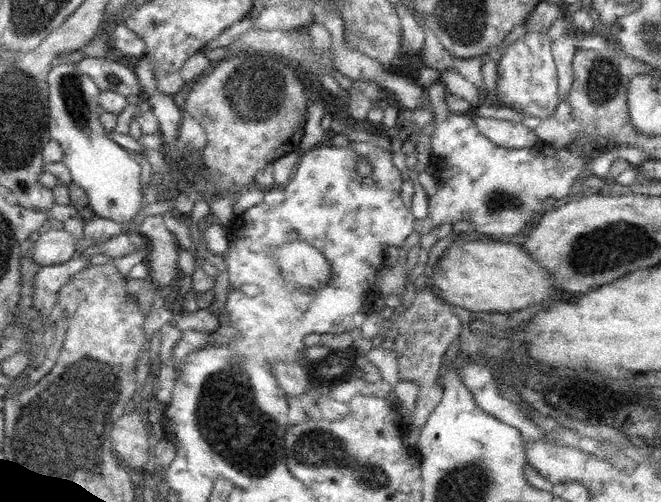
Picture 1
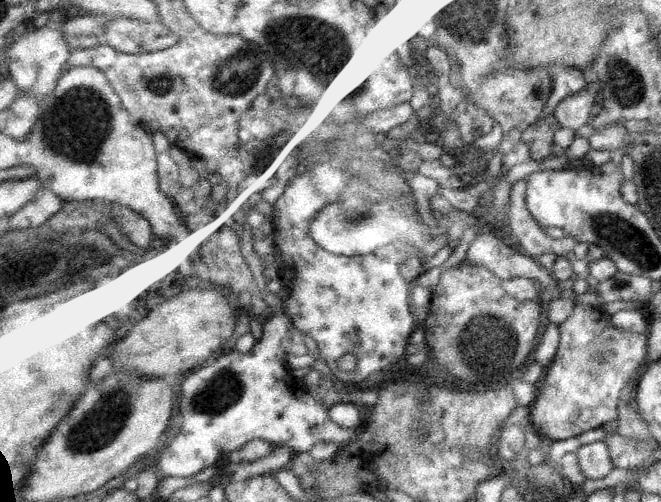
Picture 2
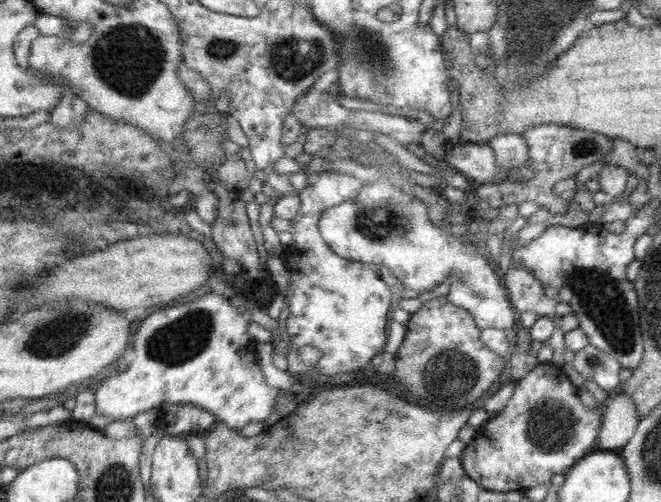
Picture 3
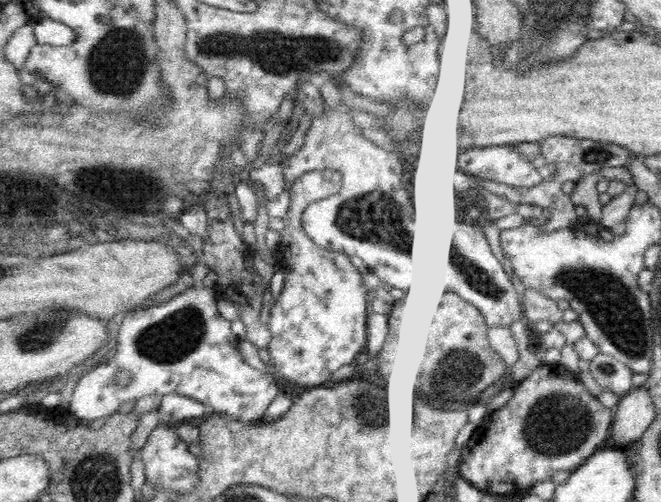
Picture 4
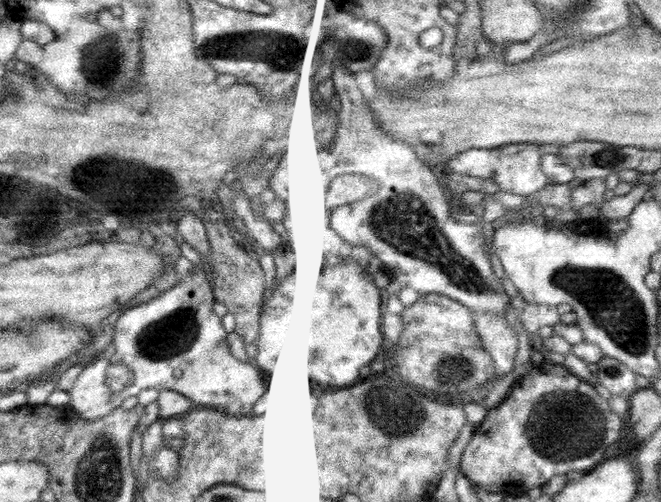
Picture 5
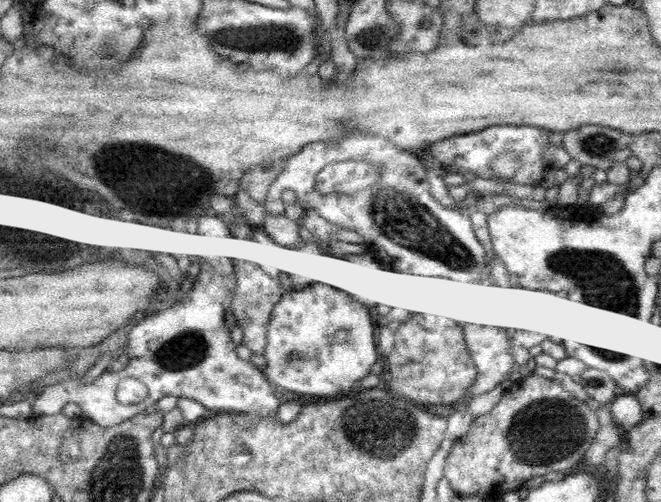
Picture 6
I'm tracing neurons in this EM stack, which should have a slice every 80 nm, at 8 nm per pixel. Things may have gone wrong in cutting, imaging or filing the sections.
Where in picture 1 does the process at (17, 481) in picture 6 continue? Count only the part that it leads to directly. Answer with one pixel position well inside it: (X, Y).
(656, 105)

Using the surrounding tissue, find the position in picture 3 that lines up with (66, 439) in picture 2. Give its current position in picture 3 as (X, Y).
(25, 337)

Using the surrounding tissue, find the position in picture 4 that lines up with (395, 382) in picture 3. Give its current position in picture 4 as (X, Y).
(379, 382)

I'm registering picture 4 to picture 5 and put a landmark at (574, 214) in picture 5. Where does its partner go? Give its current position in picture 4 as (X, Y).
(571, 213)

